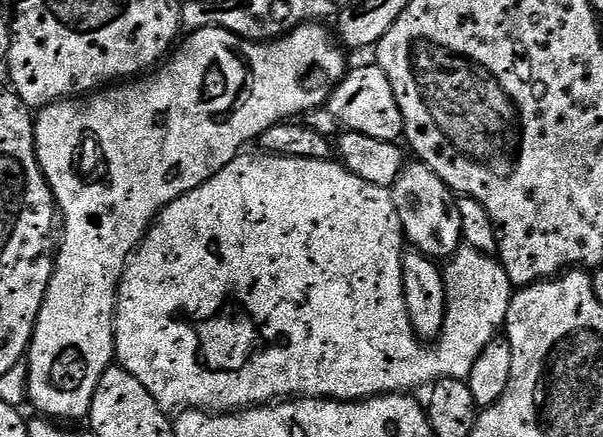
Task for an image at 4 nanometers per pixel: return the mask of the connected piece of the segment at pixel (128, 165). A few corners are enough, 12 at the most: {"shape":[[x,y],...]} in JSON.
{"shape":[[195,30],[153,72],[43,106],[61,221],[30,402],[85,419],[158,213],[347,51]]}

